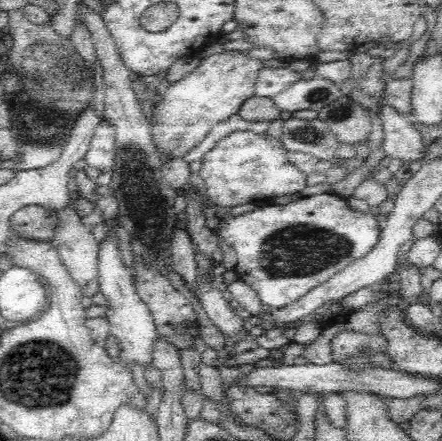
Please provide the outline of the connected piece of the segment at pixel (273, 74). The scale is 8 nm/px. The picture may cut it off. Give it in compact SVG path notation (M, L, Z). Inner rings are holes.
M263 68L257 74L253 96L273 98L299 79L299 73L289 68Z

